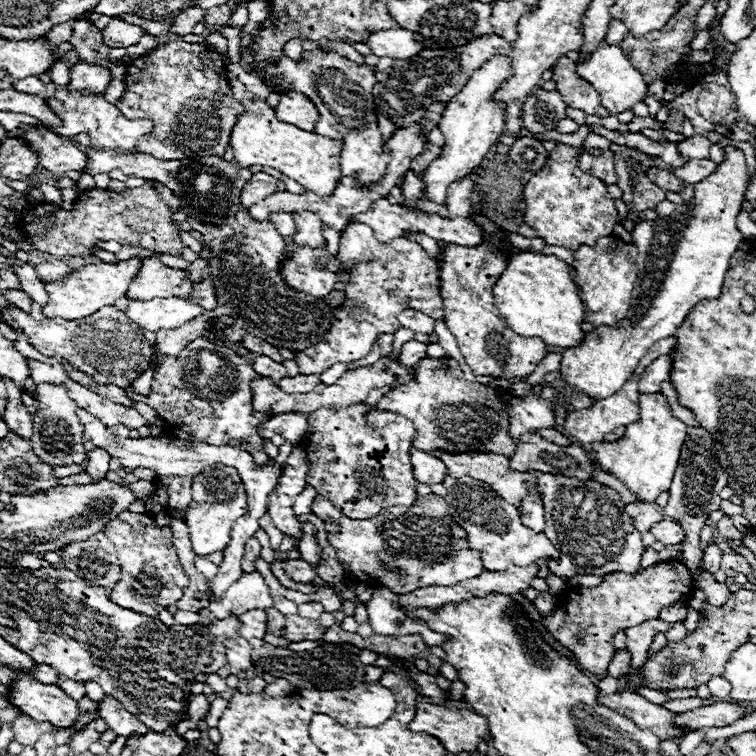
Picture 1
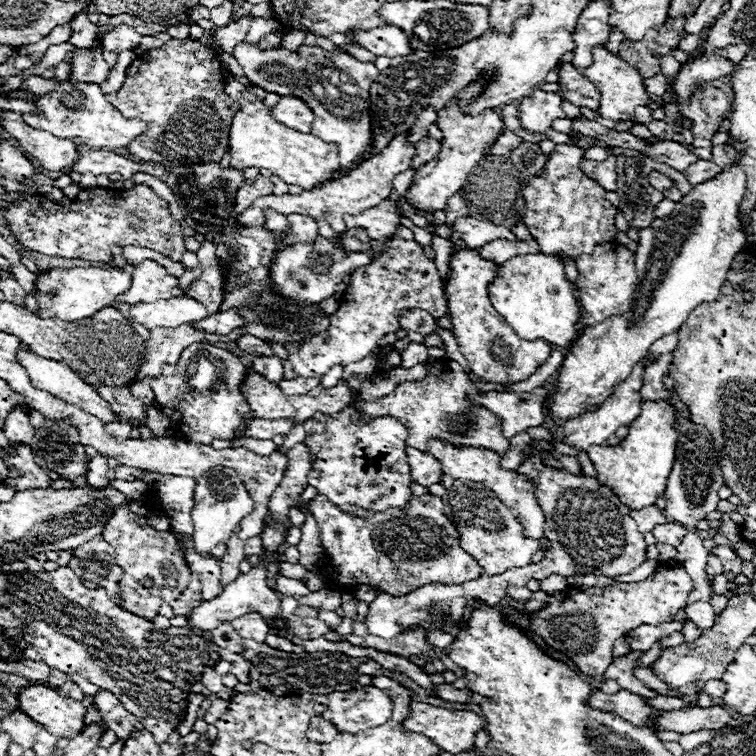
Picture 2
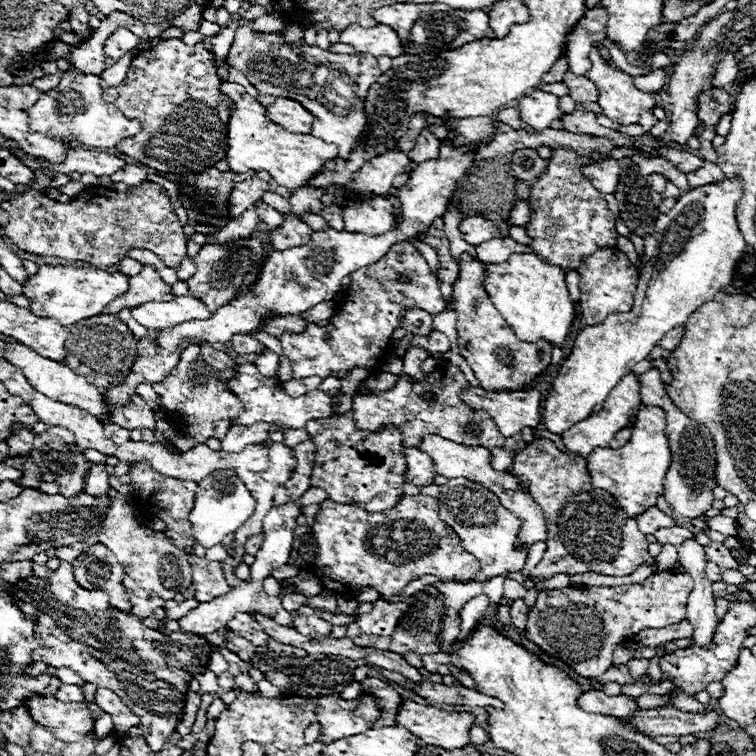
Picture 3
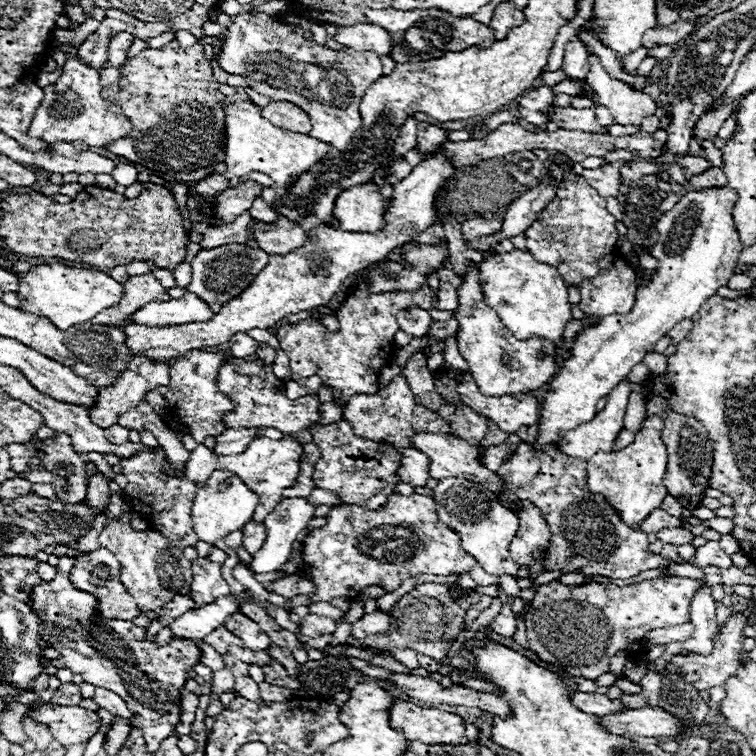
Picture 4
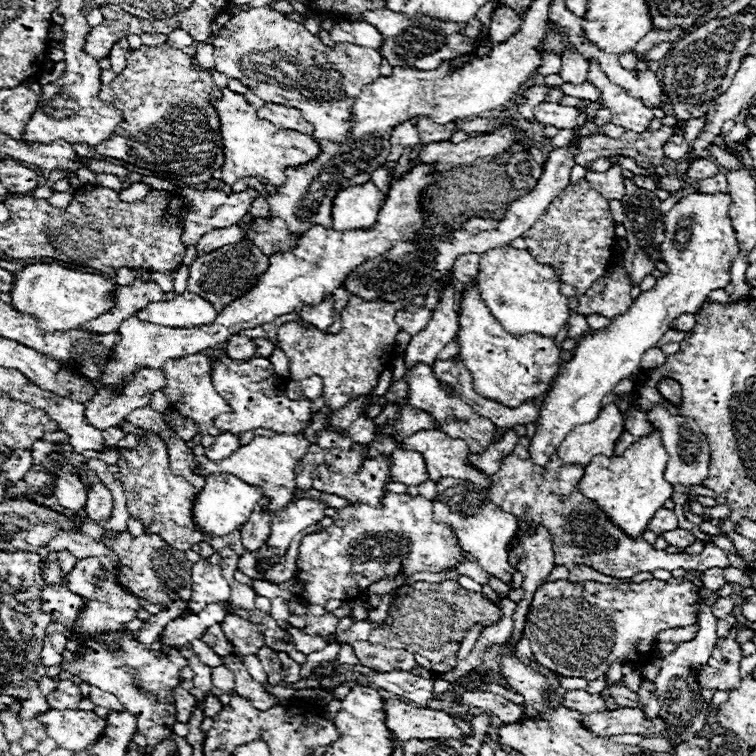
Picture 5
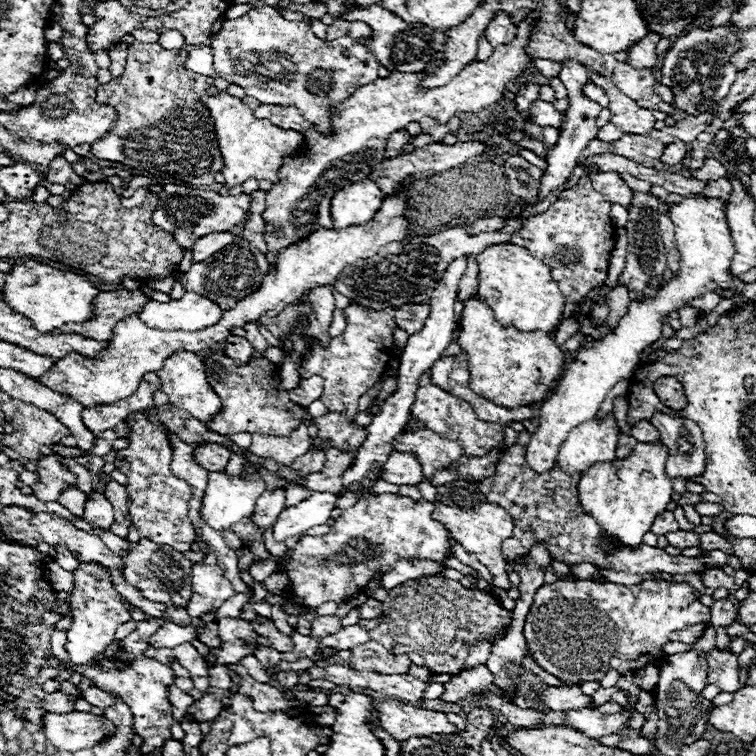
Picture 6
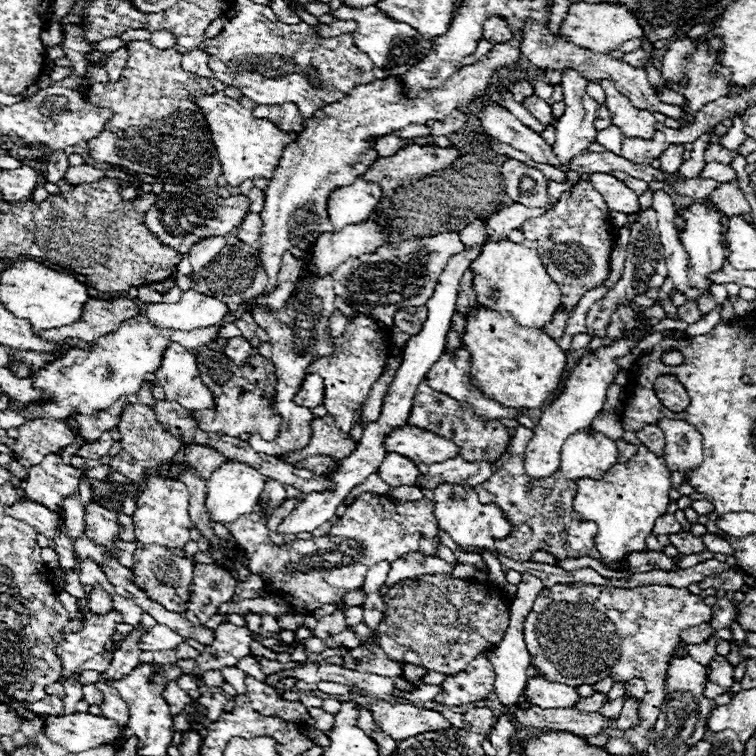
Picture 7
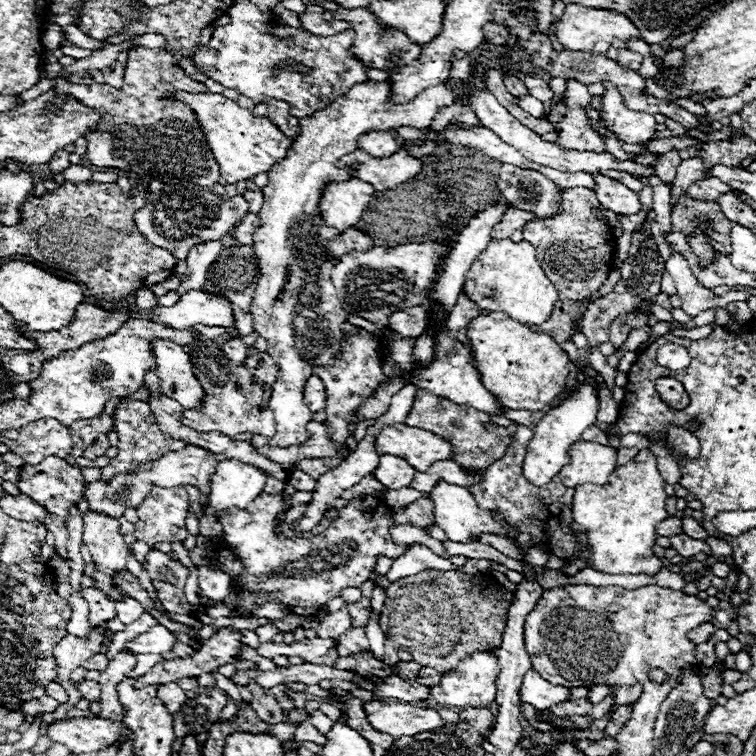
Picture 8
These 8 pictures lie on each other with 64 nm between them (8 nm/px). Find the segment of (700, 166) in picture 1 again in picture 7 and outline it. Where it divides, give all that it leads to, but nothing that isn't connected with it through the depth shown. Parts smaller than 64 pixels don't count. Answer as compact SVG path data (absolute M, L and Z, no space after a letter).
M720 184L720 188L716 188L716 192L710 194L710 200L728 216L744 216L744 220L748 220L750 224L754 224L752 216L750 216L750 204L744 198L744 194L740 192L738 184Z

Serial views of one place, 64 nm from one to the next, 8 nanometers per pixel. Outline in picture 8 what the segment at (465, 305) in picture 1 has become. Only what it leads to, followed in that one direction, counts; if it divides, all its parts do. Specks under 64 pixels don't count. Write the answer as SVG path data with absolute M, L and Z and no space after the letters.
M500 312L480 314L468 326L468 340L474 346L480 380L488 392L512 410L546 410L564 390L570 374L568 354L546 334L534 332Z

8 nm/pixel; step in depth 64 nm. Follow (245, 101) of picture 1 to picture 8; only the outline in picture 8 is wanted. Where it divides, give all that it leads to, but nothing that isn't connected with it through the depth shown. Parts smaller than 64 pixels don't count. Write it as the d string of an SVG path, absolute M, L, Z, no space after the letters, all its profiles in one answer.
M176 92L174 96L168 94L164 98L176 98L178 102L188 104L192 112L196 112L208 148L216 156L220 172L228 184L236 184L238 180L248 180L256 174L268 172L276 162L280 162L286 156L286 150L292 144L292 140L286 138L268 118L252 116L248 108L240 108L234 100L224 98L222 94Z

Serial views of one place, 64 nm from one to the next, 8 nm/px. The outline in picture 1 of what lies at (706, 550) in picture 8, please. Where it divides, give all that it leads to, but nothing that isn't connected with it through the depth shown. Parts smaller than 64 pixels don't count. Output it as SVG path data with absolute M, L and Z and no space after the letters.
M662 520L662 522L658 522L658 524L654 524L650 528L650 532L654 534L656 540L660 540L664 544L680 544L684 540L684 530L674 520Z

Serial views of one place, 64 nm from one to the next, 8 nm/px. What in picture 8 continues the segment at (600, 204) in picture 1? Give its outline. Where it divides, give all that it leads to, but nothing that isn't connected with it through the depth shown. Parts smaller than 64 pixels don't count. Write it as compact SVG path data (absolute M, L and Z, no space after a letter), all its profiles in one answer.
M566 188L562 198L564 214L548 220L532 220L524 226L524 240L536 248L536 256L546 276L556 284L562 300L582 300L596 292L614 270L616 236L606 224L592 216L592 208L598 204L596 192L588 188Z

